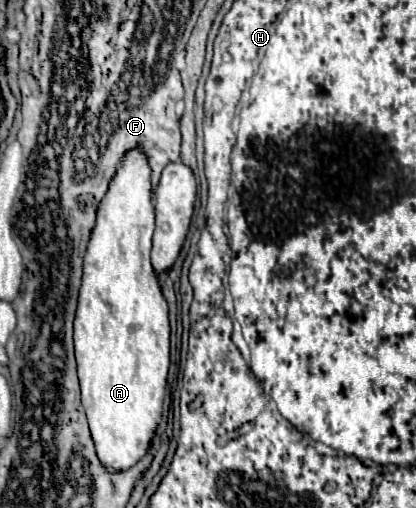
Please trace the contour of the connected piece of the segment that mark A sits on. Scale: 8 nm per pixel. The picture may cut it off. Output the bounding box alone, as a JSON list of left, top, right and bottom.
[74,149,170,473]

